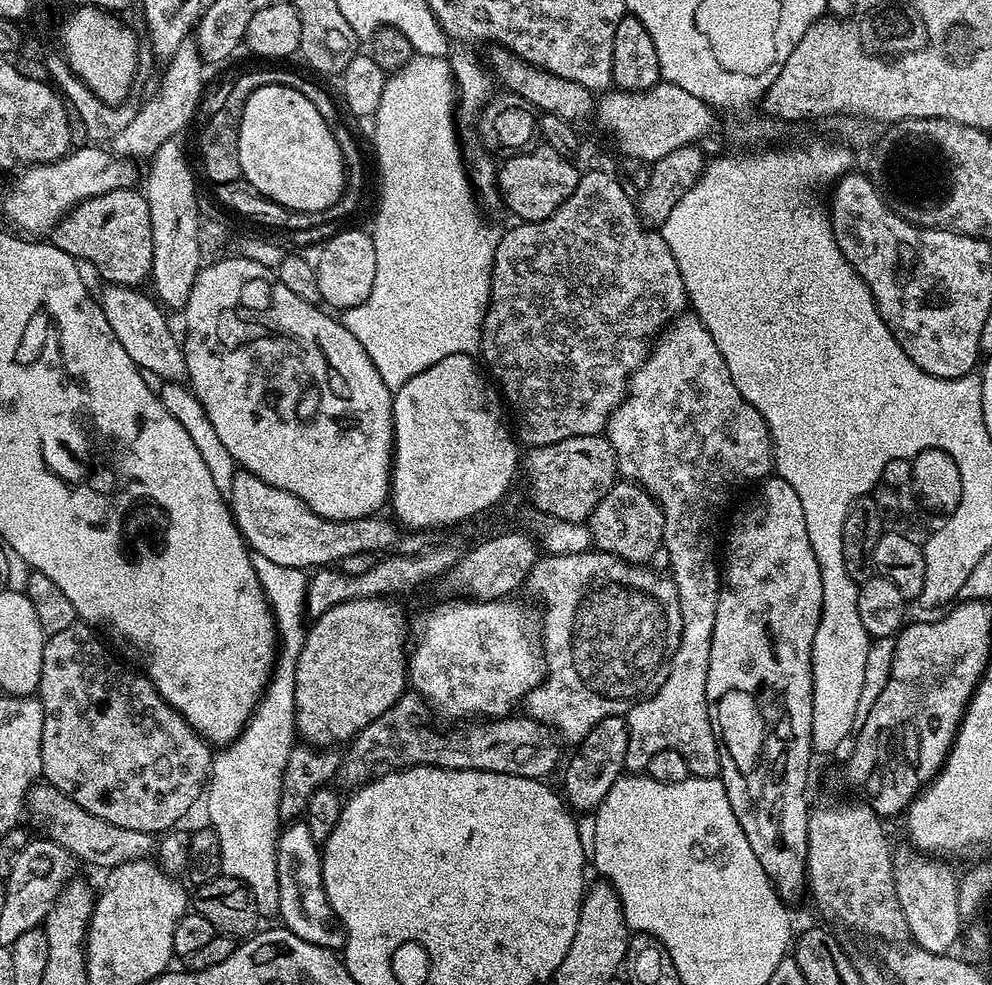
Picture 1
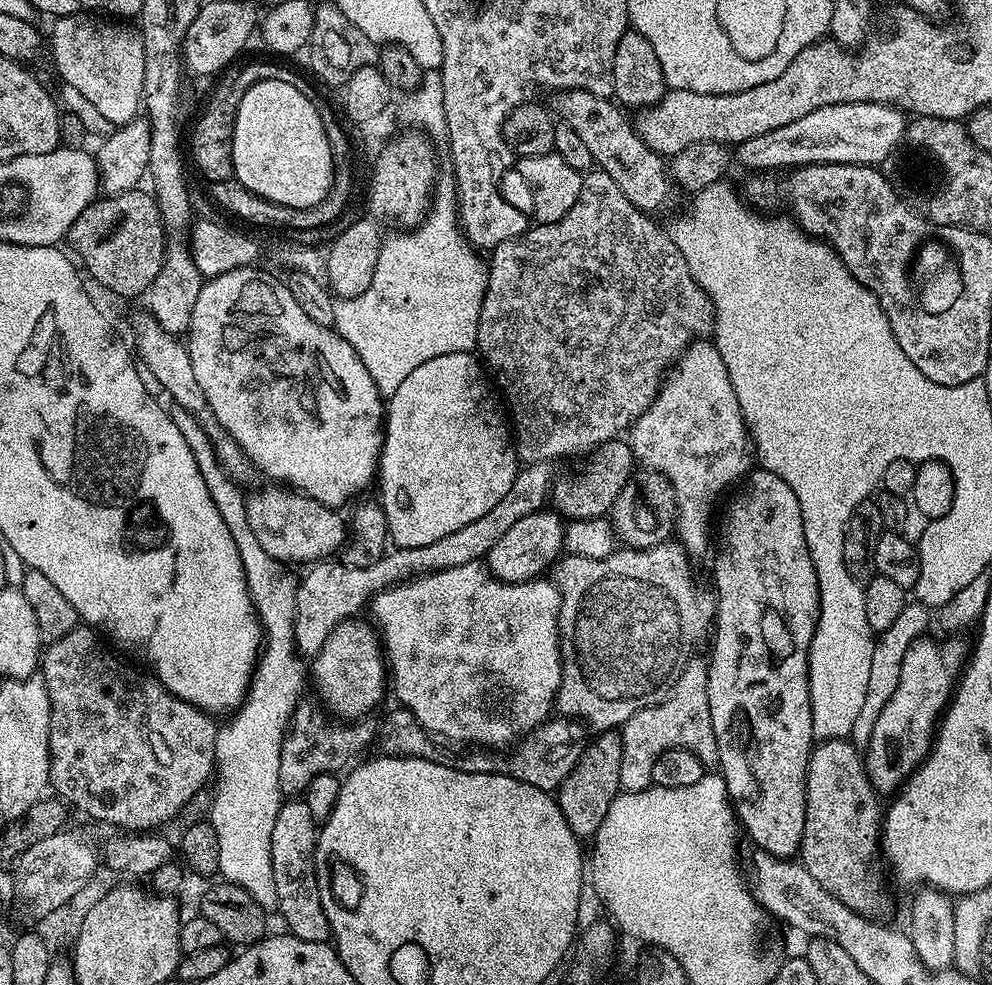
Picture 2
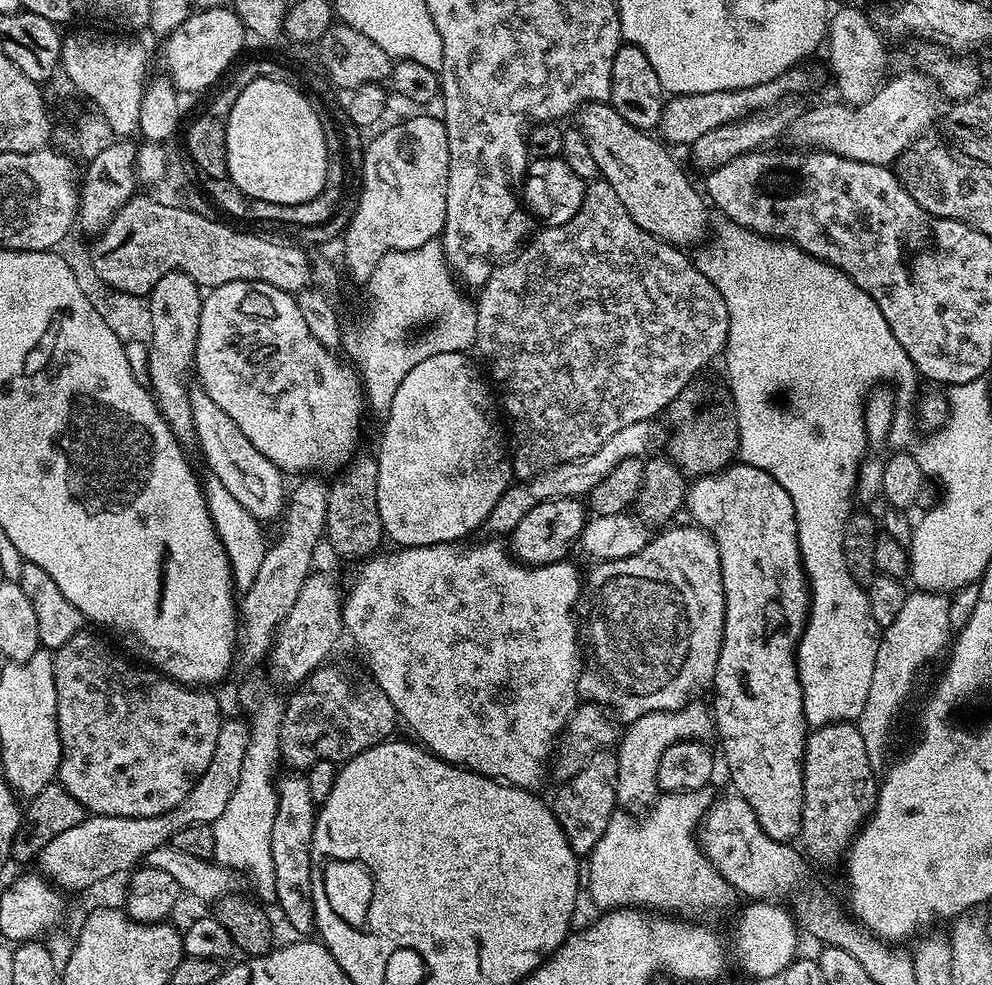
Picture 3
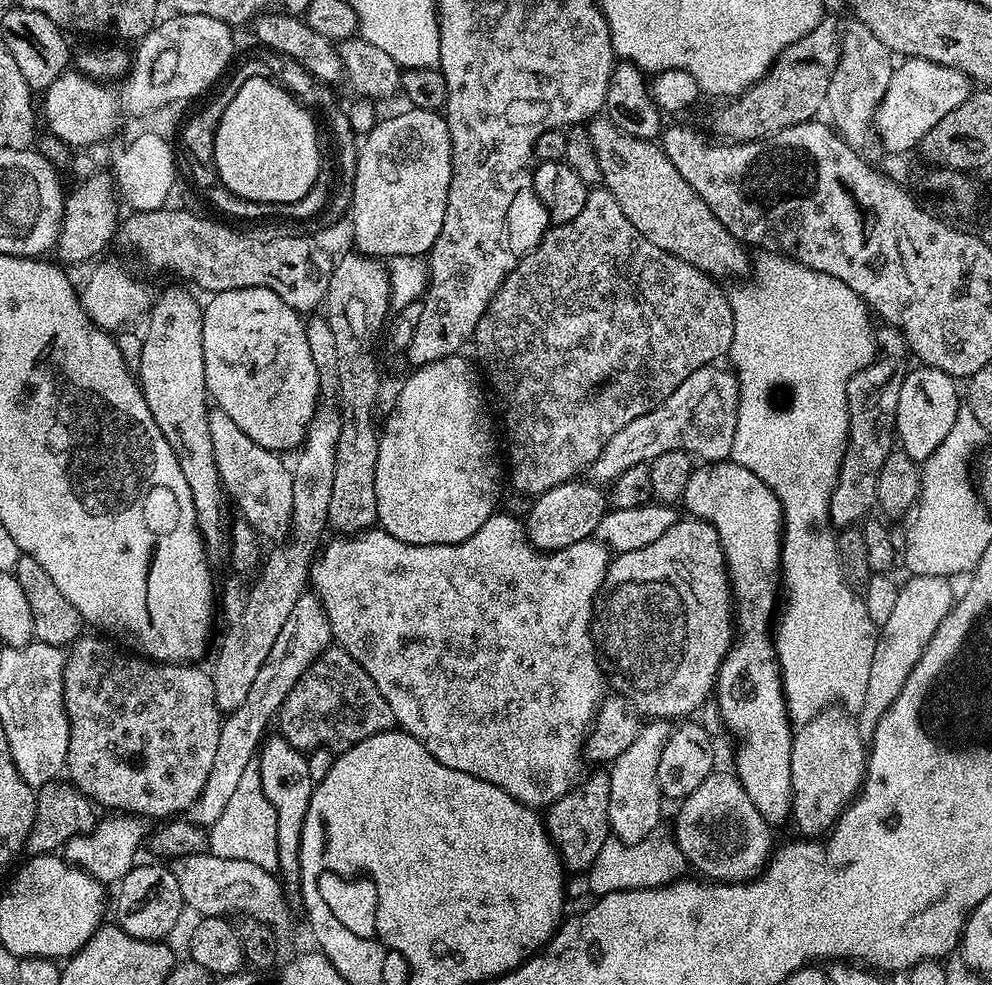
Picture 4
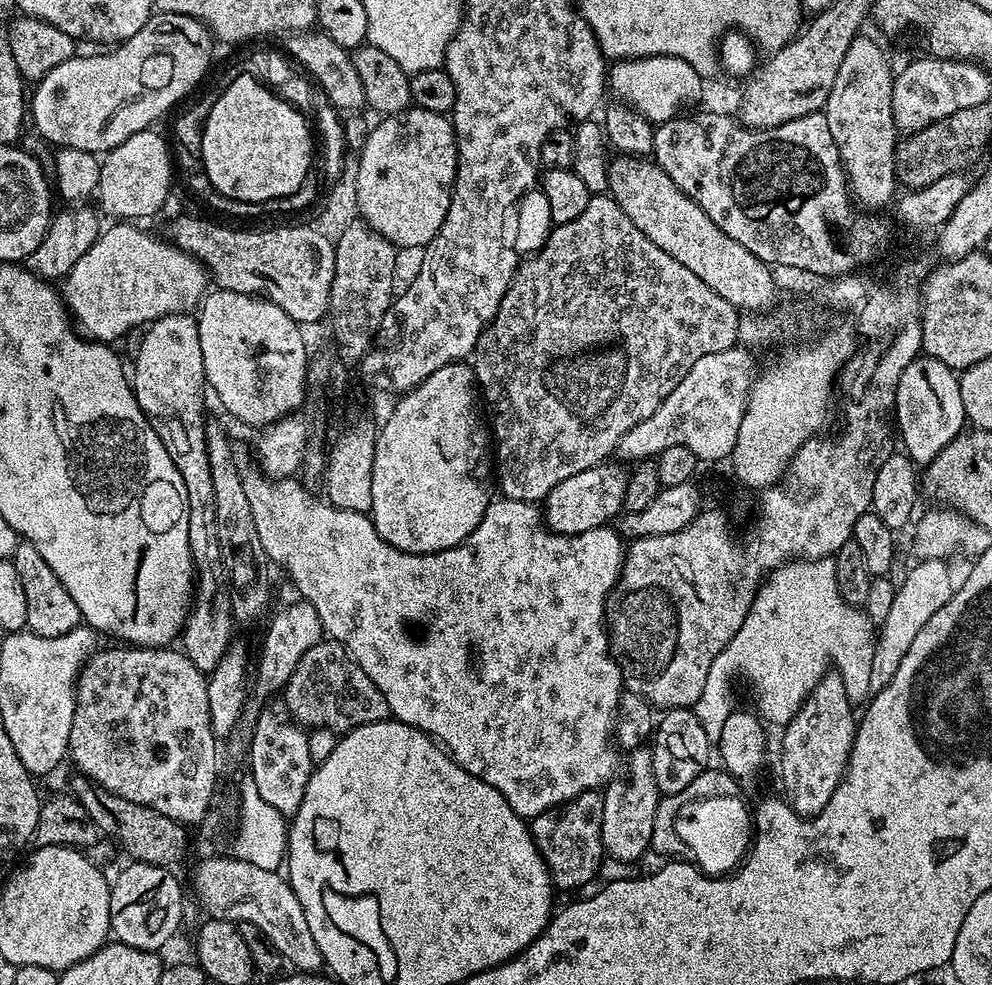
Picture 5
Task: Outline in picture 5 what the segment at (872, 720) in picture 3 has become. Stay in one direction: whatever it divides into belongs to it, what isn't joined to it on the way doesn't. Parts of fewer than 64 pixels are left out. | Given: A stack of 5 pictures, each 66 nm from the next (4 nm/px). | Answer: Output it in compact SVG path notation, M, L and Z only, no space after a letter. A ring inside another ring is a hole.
M921 559L904 576L904 581L899 581L894 594L894 606L890 606L890 614L886 614L886 622L879 625L876 637L876 649L874 650L874 663L870 666L870 686L873 693L881 692L894 678L894 672L906 658L906 650L910 650L910 642L918 638L918 632L930 618L934 618L937 610L946 606L948 599L954 591L954 580L948 573L948 564L943 560Z

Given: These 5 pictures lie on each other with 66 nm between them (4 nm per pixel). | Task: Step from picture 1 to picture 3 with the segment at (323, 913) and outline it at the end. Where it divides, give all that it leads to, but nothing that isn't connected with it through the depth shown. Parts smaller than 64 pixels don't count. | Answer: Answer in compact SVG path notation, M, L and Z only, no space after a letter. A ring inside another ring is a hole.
M288 774L275 781L276 813L274 826L270 829L270 855L274 862L274 882L276 883L275 903L280 904L284 920L296 934L316 932L316 915L312 897L312 838L318 804L310 796L306 779L300 774Z

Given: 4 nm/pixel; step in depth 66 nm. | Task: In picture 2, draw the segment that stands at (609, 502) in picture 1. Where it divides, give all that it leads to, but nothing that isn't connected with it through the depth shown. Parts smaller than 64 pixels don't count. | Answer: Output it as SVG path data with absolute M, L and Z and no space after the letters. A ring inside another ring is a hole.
M640 470L622 486L622 494L614 498L610 513L613 532L618 534L621 545L629 549L653 548L665 543L676 526L676 499L670 482L662 474Z

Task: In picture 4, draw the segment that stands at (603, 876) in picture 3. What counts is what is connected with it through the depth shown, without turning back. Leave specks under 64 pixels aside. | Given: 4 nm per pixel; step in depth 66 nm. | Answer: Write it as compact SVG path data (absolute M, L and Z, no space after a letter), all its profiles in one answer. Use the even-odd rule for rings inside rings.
M609 838L602 850L598 850L598 858L588 867L586 879L590 887L596 891L597 897L605 896L618 890L634 890L635 888L661 888L685 875L686 861L679 846L672 838L656 840L649 838L637 844L624 844L622 841Z

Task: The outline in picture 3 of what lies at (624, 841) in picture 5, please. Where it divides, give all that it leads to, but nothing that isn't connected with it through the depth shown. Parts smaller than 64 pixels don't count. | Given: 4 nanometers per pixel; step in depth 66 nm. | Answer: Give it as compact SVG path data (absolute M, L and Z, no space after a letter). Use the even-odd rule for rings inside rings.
M699 698L689 700L677 712L651 712L642 718L631 721L623 729L618 747L615 749L618 758L617 805L629 814L640 814L651 808L658 799L656 787L658 762L662 762L662 754L666 754L666 749L669 746L674 746L674 742L682 742L683 740L708 742L713 739L713 736L712 709L705 701L703 704Z

